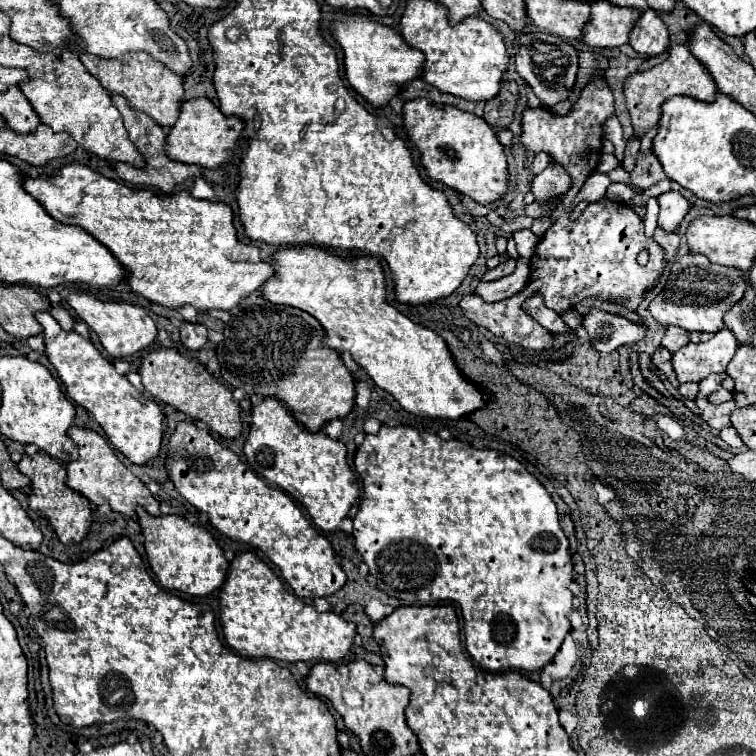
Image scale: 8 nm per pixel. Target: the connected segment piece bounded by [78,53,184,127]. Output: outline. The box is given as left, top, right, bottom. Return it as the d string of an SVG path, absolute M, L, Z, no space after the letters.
M80 53L78 57L106 91L124 95L132 109L146 113L162 127L172 127L178 119L180 107L184 103L184 81L170 69L164 69L160 61L152 61L152 57L144 57L140 53L136 53L136 57L120 57L120 61L92 57L90 53Z

